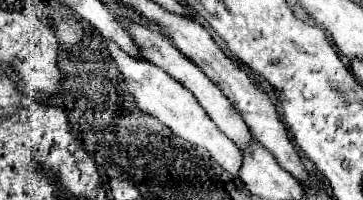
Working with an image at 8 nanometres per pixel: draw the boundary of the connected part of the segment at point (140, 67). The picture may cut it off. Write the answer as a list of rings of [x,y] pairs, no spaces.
[[[103,38],[107,42],[107,52],[111,60],[115,60],[121,74],[131,74],[131,96],[135,98],[135,104],[141,112],[155,116],[161,122],[179,122],[179,136],[185,136],[187,142],[205,148],[227,172],[237,176],[237,170],[241,166],[241,150],[215,126],[215,122],[207,116],[207,112],[195,102],[195,96],[181,86],[177,80],[173,80],[167,72],[159,70],[155,64],[147,62],[145,58],[129,56],[127,52],[119,50],[119,46],[113,40]]]

